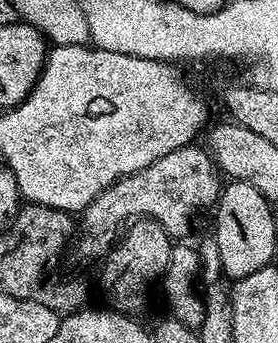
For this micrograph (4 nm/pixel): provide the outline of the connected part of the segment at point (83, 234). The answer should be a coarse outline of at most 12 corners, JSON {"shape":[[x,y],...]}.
{"shape":[[192,143],[113,183],[81,214],[80,255],[106,257],[124,226],[186,238],[221,174]]}

